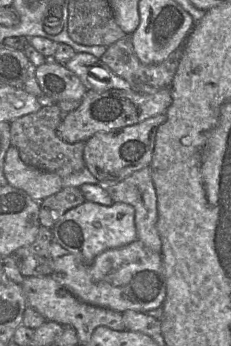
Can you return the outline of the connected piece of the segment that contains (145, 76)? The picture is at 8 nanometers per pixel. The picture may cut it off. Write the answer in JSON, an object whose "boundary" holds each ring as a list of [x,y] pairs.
{"boundary":[[[130,36],[107,47],[100,60],[117,76],[126,80],[138,93],[155,93],[169,89],[183,55],[184,42],[163,62],[143,64],[137,57]]]}

